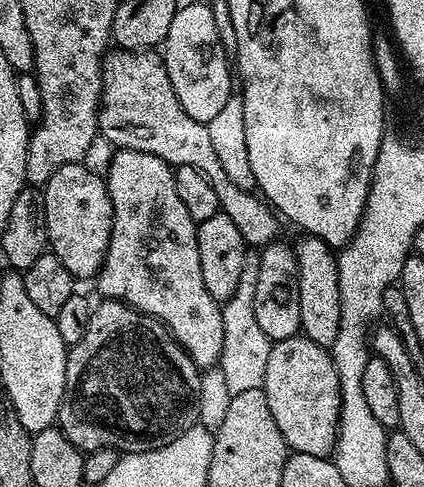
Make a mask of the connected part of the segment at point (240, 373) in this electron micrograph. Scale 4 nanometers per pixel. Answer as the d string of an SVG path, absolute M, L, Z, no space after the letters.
M248 250L244 258L244 266L240 270L239 285L232 298L221 305L221 321L224 323L224 346L218 370L222 372L224 386L229 395L244 393L264 386L264 374L267 373L268 356L273 343L264 330L257 325L255 316L255 292L257 275L260 270L258 252Z

